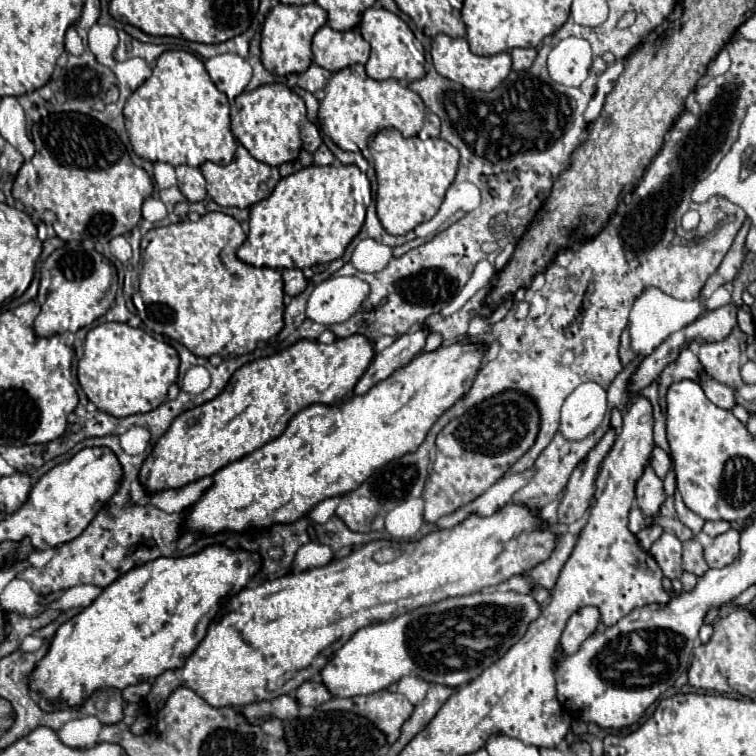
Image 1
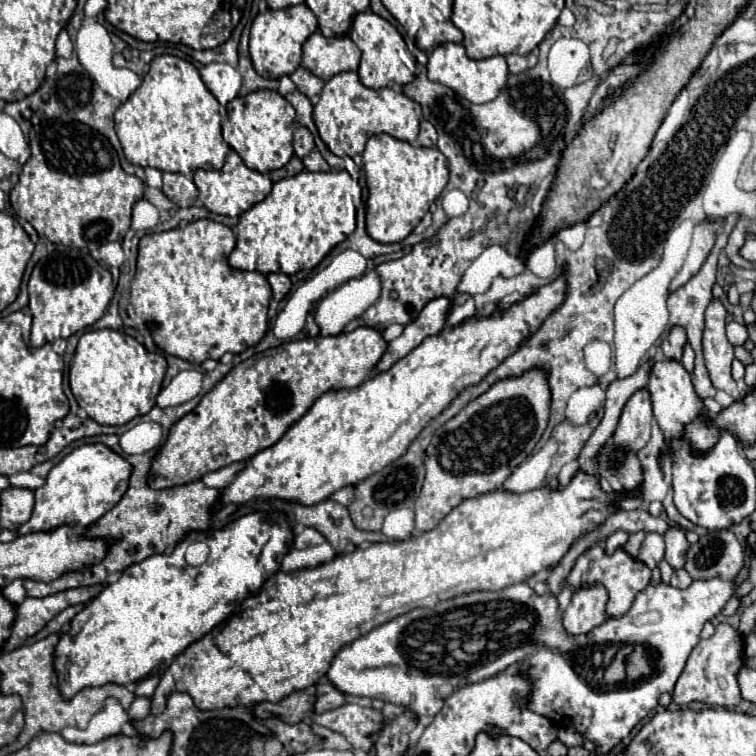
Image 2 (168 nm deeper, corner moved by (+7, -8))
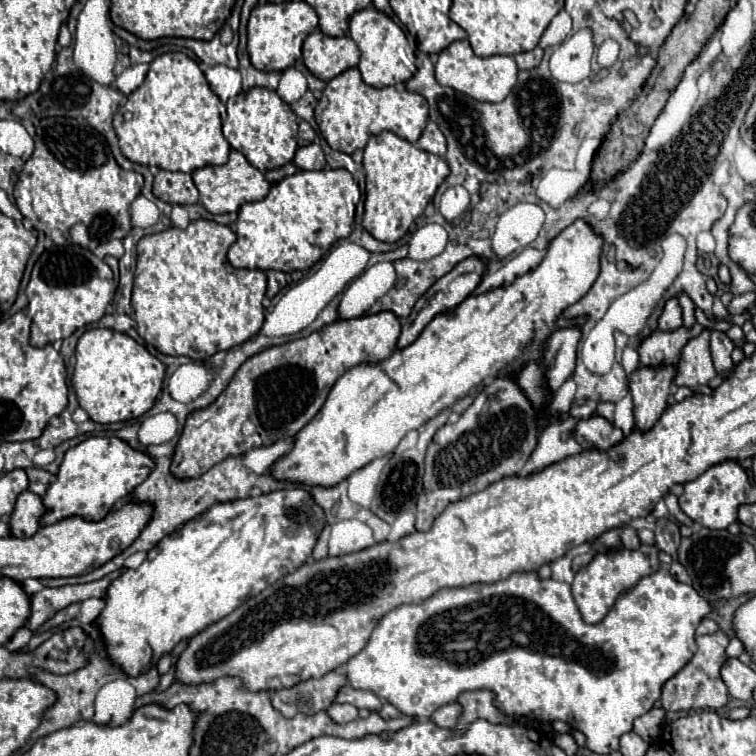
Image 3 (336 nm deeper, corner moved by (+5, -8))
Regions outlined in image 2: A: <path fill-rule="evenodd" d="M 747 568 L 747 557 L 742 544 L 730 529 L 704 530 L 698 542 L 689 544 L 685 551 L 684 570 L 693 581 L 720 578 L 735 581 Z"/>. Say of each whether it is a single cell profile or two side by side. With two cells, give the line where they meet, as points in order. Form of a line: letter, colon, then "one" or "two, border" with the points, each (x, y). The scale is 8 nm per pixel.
A: one

